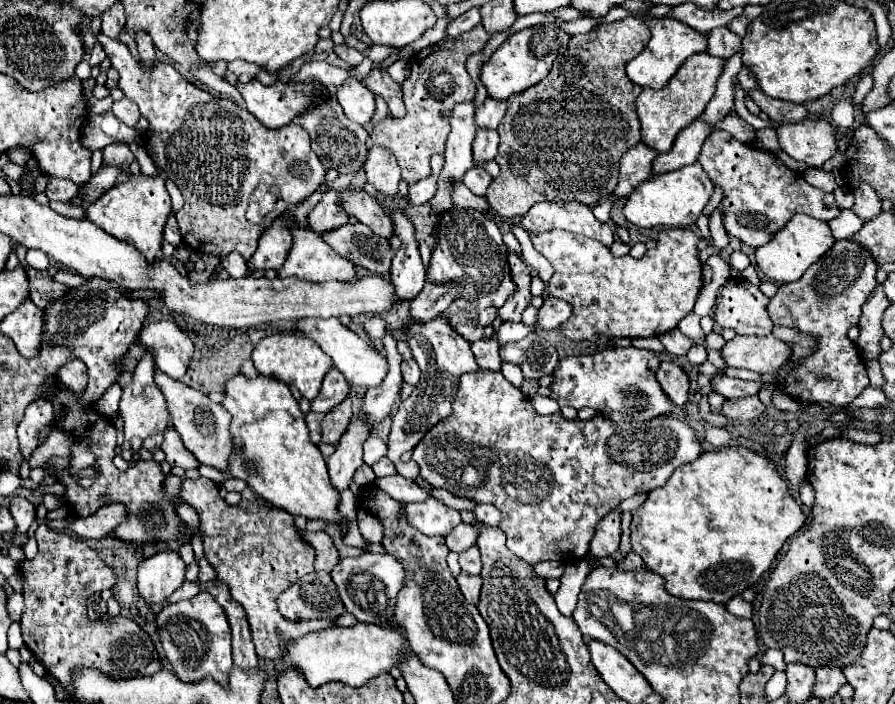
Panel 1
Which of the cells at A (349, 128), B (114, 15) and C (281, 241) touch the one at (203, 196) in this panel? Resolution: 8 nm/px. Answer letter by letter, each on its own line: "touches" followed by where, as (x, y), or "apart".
A: touches (310, 145)
B: touches (107, 35)
C: touches (261, 235)

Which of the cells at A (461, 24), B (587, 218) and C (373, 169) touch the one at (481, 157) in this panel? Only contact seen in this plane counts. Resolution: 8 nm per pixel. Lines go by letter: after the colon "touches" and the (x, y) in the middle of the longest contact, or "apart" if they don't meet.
A: apart
B: apart
C: apart

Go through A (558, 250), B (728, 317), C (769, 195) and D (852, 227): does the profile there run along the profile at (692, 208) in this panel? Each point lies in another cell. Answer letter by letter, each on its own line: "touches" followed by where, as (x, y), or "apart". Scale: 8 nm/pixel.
A: touches (678, 228)
B: apart
C: touches (706, 172)
D: apart

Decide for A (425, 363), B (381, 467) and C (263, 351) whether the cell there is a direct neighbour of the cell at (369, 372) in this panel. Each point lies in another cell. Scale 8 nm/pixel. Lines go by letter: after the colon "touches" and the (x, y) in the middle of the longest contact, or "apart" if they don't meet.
A: apart
B: apart
C: touches (317, 344)

